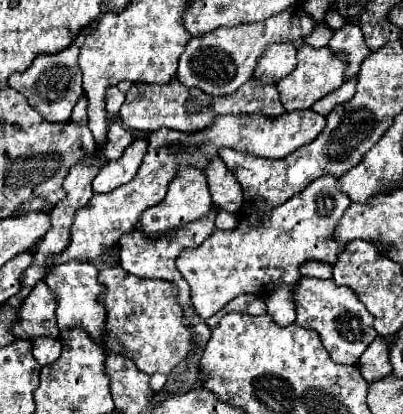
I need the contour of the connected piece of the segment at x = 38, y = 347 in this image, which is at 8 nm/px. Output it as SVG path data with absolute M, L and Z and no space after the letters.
M43 336L43 338L33 340L33 356L41 366L55 362L59 354L61 354L61 342L57 338Z

